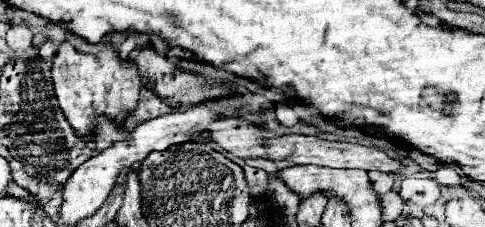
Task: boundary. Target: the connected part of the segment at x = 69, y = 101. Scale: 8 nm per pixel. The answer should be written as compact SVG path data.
M62 42L52 60L52 82L66 120L84 140L90 138L98 114L106 114L116 122L122 122L124 116L136 108L140 90L136 62L120 58L112 44L104 44L98 54L82 54L70 42Z

